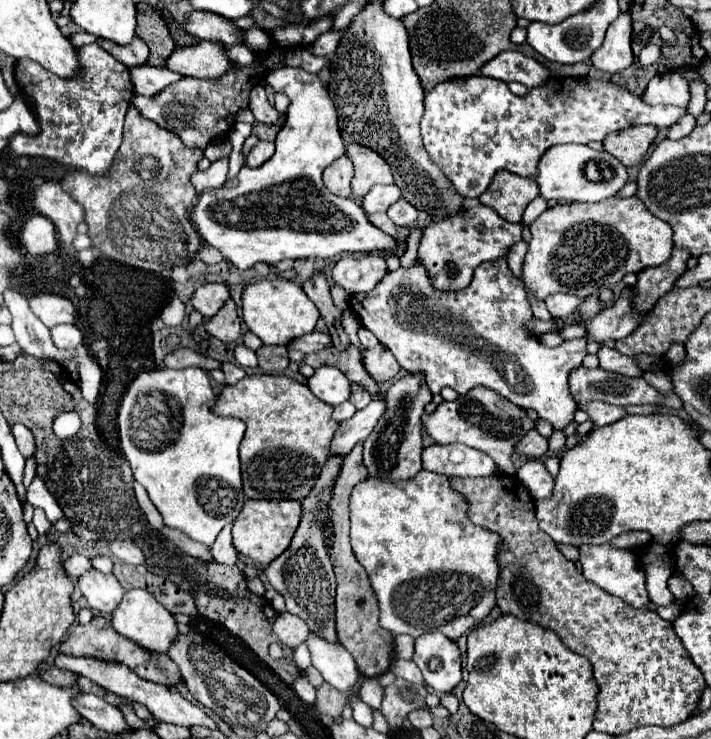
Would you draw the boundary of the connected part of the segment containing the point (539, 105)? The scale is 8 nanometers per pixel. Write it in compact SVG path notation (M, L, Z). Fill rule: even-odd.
M466 76L436 84L424 94L424 116L422 116L422 138L424 148L434 164L452 180L456 190L466 198L478 198L492 182L498 170L510 170L518 176L536 178L536 164L542 154L556 144L588 144L592 140L604 140L610 132L624 130L630 126L652 124L656 128L672 126L686 108L674 106L648 106L640 96L618 88L612 82L592 78L554 78L550 84L534 88L528 96L516 96L508 84L486 76Z

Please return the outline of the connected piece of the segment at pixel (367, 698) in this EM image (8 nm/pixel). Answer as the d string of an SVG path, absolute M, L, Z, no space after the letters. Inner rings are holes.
M366 678L362 688L360 688L360 698L372 708L380 708L383 697L384 687L378 684L378 680L376 678Z

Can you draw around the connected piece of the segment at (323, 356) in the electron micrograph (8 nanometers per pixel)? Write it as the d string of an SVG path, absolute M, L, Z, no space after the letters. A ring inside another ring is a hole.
M348 346L346 350L336 350L336 348L326 348L326 350L320 350L320 352L312 352L312 354L306 354L304 358L304 364L312 366L312 368L320 368L320 366L334 366L338 370L344 372L344 376L362 386L364 390L368 390L374 398L378 398L380 394L380 388L378 384L370 378L370 374L364 370L362 362L360 362L360 350L358 346Z

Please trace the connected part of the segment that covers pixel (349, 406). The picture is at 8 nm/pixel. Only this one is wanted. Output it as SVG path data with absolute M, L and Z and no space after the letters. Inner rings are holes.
M344 402L344 404L340 404L340 406L336 406L336 408L334 408L332 420L336 420L336 422L342 422L342 420L350 418L354 412L356 412L354 404L352 404L352 402Z

